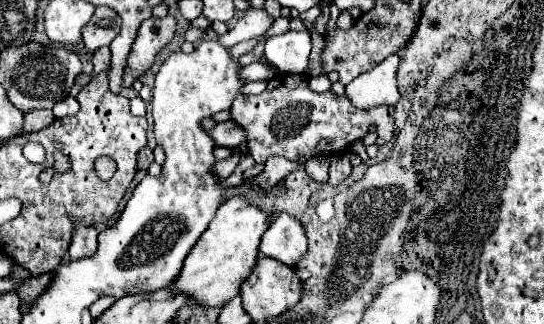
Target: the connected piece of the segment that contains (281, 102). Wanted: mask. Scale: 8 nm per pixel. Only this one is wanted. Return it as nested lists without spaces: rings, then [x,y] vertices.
[[[278,73],[276,77],[272,77],[268,81],[268,87],[264,89],[264,93],[260,95],[238,95],[234,99],[234,105],[230,109],[232,119],[238,121],[238,125],[246,131],[246,147],[248,147],[248,155],[252,155],[252,159],[256,161],[256,165],[264,165],[268,157],[274,155],[282,155],[290,161],[296,161],[300,155],[306,155],[308,159],[312,155],[334,155],[338,151],[344,151],[352,141],[362,139],[370,127],[378,129],[378,141],[376,145],[384,145],[394,137],[394,107],[390,105],[382,105],[382,107],[372,107],[368,111],[362,111],[358,107],[354,107],[344,95],[334,95],[332,91],[324,91],[324,93],[314,93],[308,89],[308,77],[304,75],[286,75],[286,73]]]

